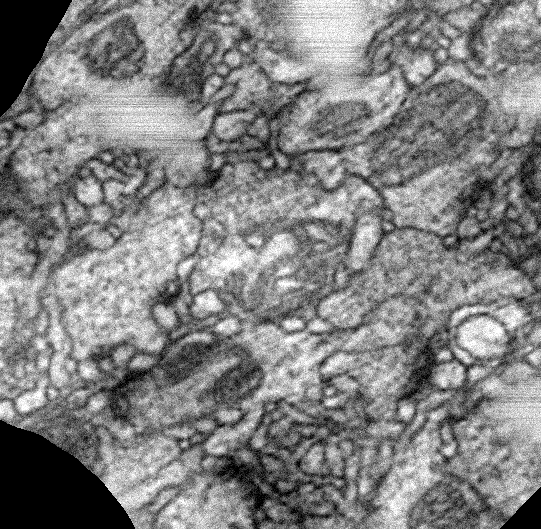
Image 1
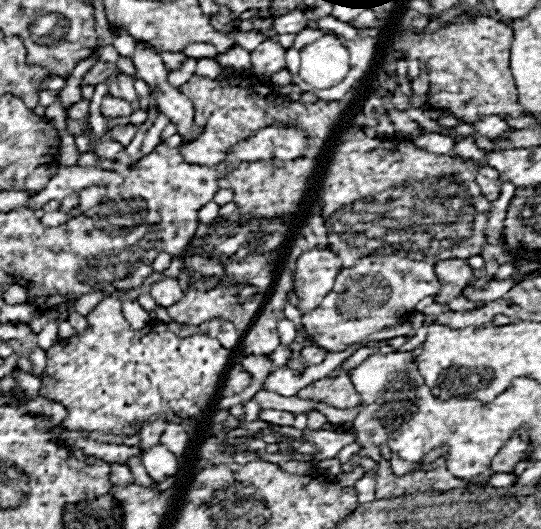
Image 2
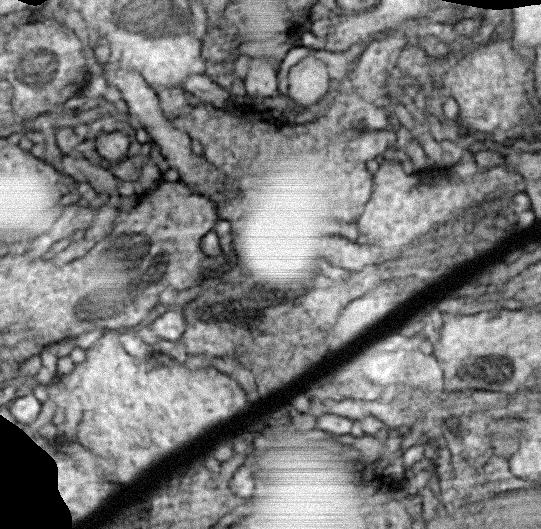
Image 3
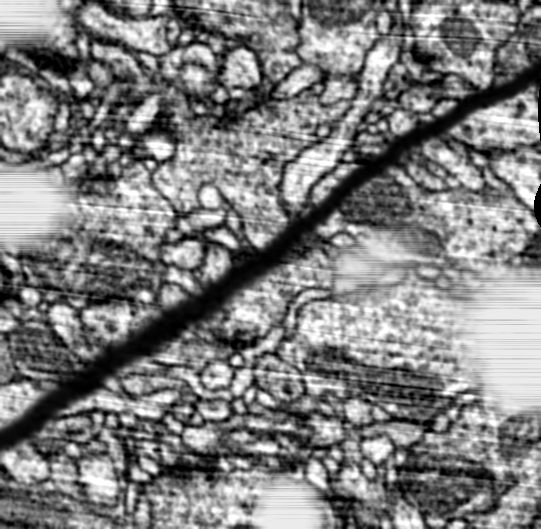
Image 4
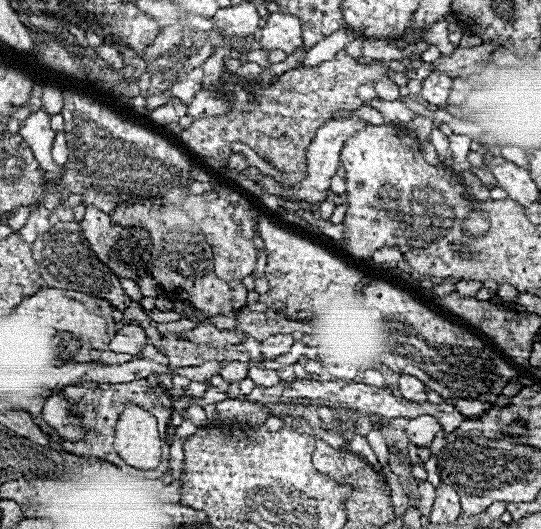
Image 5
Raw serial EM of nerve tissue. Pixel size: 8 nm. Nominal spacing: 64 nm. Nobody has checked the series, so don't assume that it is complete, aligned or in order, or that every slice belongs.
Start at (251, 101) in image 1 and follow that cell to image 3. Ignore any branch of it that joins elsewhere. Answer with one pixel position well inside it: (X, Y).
(362, 390)

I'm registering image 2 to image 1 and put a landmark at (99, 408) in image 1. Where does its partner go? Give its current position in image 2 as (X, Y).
(22, 306)

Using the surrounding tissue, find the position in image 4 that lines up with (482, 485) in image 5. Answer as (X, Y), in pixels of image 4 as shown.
(445, 500)

